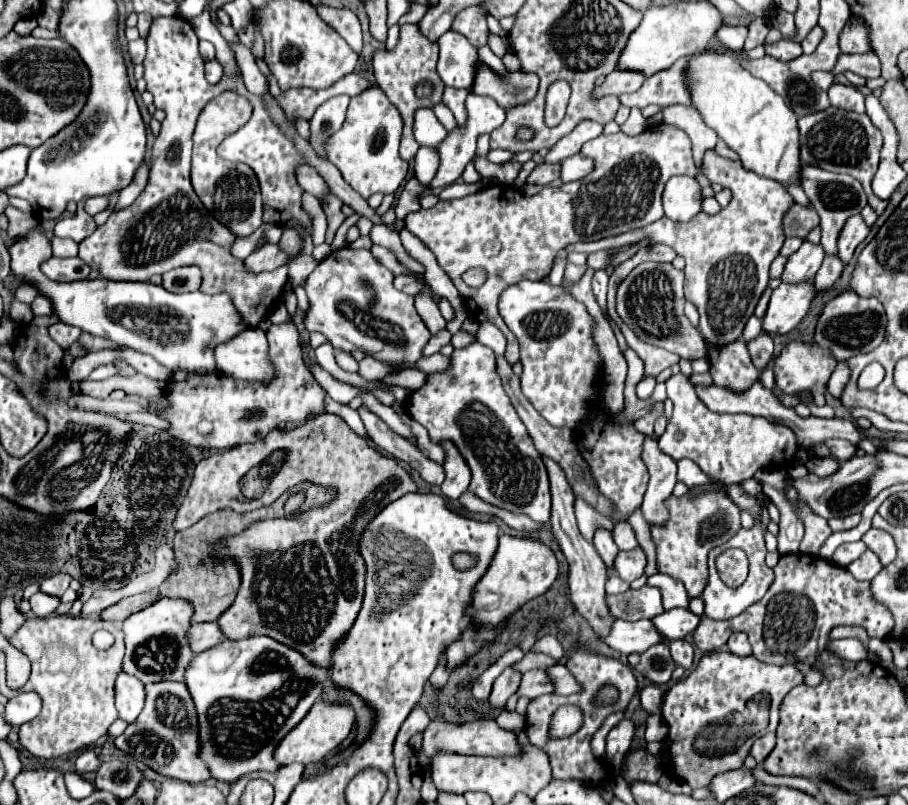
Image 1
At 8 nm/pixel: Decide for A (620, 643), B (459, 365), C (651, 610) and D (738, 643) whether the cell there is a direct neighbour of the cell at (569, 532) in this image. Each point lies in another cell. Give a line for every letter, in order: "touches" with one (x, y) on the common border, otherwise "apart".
A: touches (608, 628)
B: touches (549, 487)
C: touches (607, 607)
D: apart

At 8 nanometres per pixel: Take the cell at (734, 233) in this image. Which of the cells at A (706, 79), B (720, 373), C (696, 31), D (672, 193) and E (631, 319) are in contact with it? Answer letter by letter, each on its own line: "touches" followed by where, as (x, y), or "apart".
A: touches (759, 174)
B: touches (726, 346)
C: apart
D: touches (682, 220)
E: touches (683, 286)

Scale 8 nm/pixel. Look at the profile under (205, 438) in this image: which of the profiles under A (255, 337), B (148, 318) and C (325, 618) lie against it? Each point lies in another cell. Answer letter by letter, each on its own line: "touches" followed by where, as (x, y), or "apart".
A: touches (254, 380)
B: touches (194, 372)
C: touches (244, 443)

